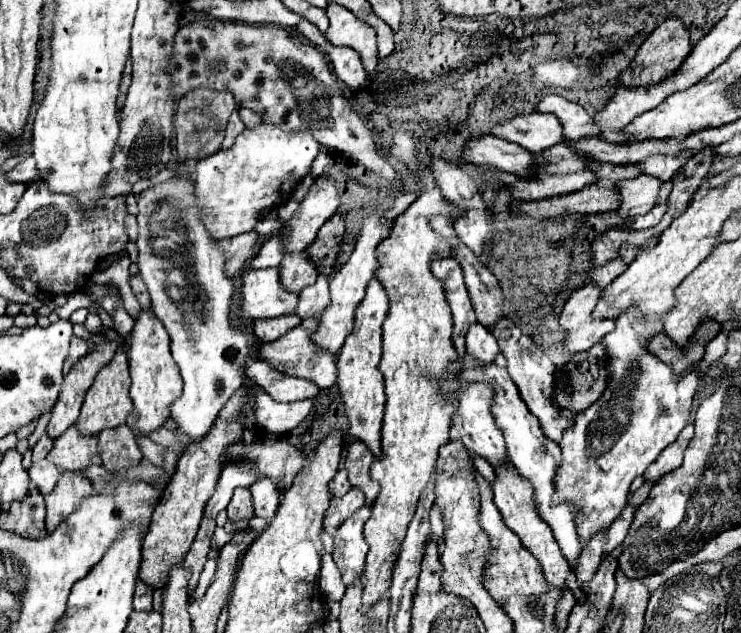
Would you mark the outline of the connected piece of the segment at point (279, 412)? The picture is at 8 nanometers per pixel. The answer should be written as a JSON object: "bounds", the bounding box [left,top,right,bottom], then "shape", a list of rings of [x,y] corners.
{"bounds":[256,392,312,434],"shape":[[[266,392],[256,394],[256,422],[274,434],[284,434],[296,428],[312,410],[312,400],[298,402],[274,402]]]}

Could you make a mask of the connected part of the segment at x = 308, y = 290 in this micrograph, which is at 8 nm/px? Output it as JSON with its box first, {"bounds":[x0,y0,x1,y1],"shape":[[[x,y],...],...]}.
{"bounds":[296,276,330,318],"shape":[[[318,276],[316,284],[306,286],[300,292],[300,302],[298,302],[298,310],[296,314],[300,318],[306,316],[320,316],[322,310],[330,304],[330,294],[328,294],[328,278],[326,276]]]}

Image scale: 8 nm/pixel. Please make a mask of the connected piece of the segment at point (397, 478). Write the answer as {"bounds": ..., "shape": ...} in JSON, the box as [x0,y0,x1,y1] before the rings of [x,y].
{"bounds":[364,188,470,608],"shape":[[[432,188],[394,220],[390,236],[382,240],[376,250],[380,260],[376,278],[388,292],[390,310],[384,320],[384,350],[380,360],[380,372],[386,380],[382,456],[372,462],[372,478],[380,482],[380,494],[374,500],[372,516],[364,524],[364,538],[370,544],[364,568],[364,608],[370,608],[386,596],[402,538],[416,512],[418,496],[434,474],[438,448],[450,440],[448,430],[452,414],[458,408],[458,398],[440,394],[440,386],[442,382],[470,384],[458,372],[450,370],[452,364],[460,364],[460,360],[456,360],[460,356],[452,346],[452,314],[446,302],[444,282],[430,270],[434,258],[454,256],[450,242],[430,226],[430,218],[438,214],[454,222],[460,210],[442,198],[438,188]]]}

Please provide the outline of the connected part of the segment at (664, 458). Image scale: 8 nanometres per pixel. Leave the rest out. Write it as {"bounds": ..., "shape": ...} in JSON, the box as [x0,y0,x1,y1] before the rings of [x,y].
{"bounds":[644,422,694,480],"shape":[[[688,422],[684,426],[684,430],[678,434],[678,438],[670,446],[666,446],[666,450],[662,450],[662,454],[656,458],[656,462],[652,462],[652,466],[644,472],[644,478],[646,480],[658,480],[668,470],[678,468],[682,464],[682,454],[684,454],[684,448],[688,446],[692,434],[694,434],[694,424]]]}

